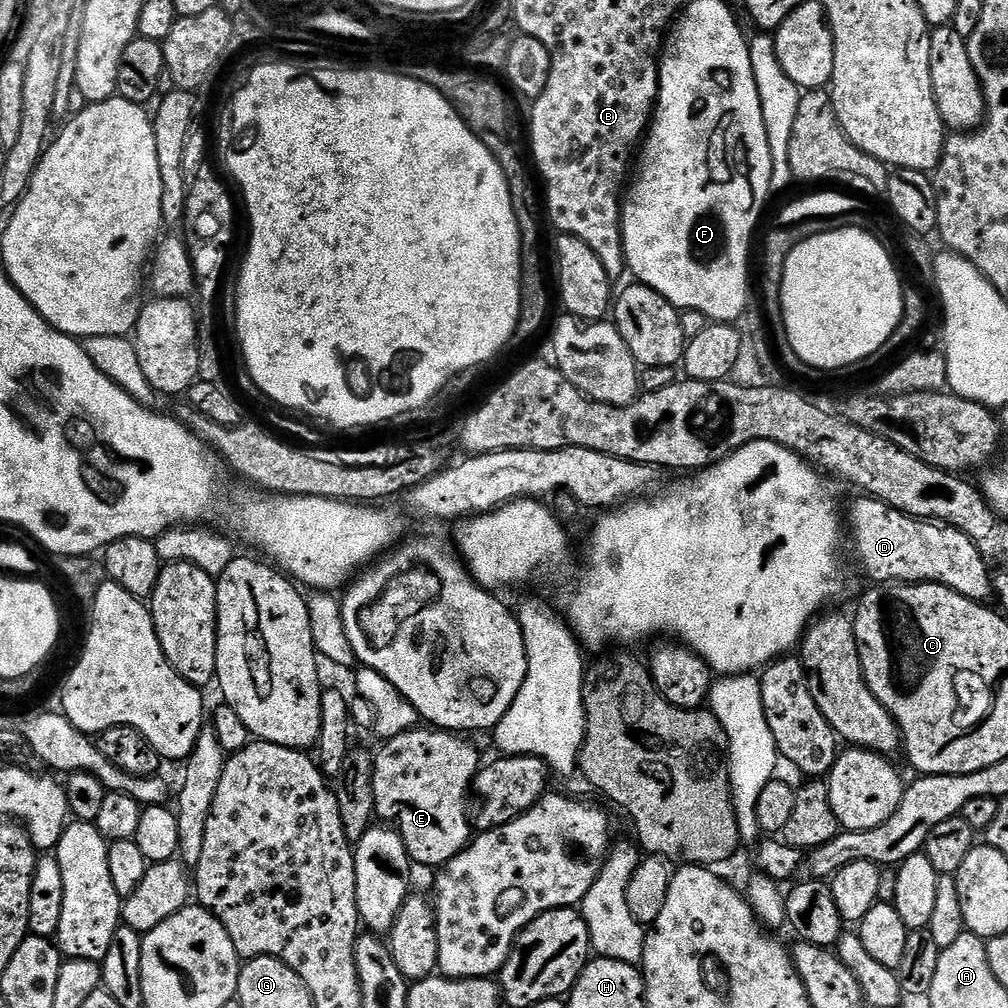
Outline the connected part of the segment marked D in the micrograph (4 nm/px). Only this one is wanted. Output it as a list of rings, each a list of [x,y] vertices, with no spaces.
[[[867,494],[857,495],[857,500],[846,508],[846,528],[852,531],[852,548],[860,559],[866,575],[876,584],[941,584],[971,600],[988,602],[994,596],[994,576],[984,556],[974,546],[972,539],[962,530],[935,520],[919,520],[916,516],[902,514],[894,506],[875,500]]]

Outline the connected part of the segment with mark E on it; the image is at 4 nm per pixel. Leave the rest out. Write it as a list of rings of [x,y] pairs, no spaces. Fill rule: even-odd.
[[[417,726],[411,728],[408,732],[398,734],[394,738],[383,741],[379,746],[380,753],[377,751],[374,756],[374,806],[376,807],[377,817],[385,825],[395,828],[396,833],[402,838],[402,842],[406,842],[406,850],[408,857],[412,860],[413,865],[420,866],[425,864],[431,870],[439,869],[441,866],[449,864],[451,860],[457,856],[462,849],[468,847],[470,841],[474,836],[474,828],[470,823],[470,808],[468,812],[468,796],[470,800],[470,793],[474,788],[474,781],[476,773],[482,767],[482,759],[480,760],[480,752],[471,744],[471,739],[465,738],[460,734],[453,734],[447,730],[441,730],[435,726]]]

